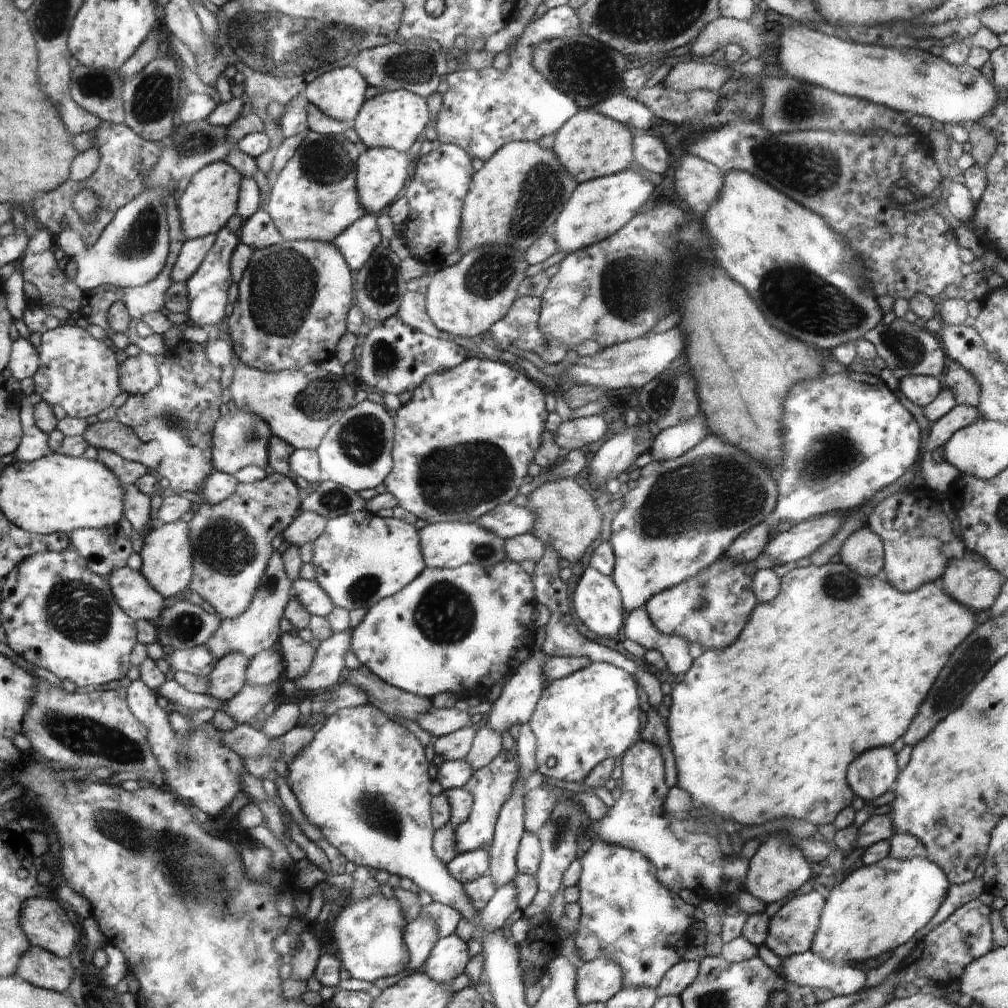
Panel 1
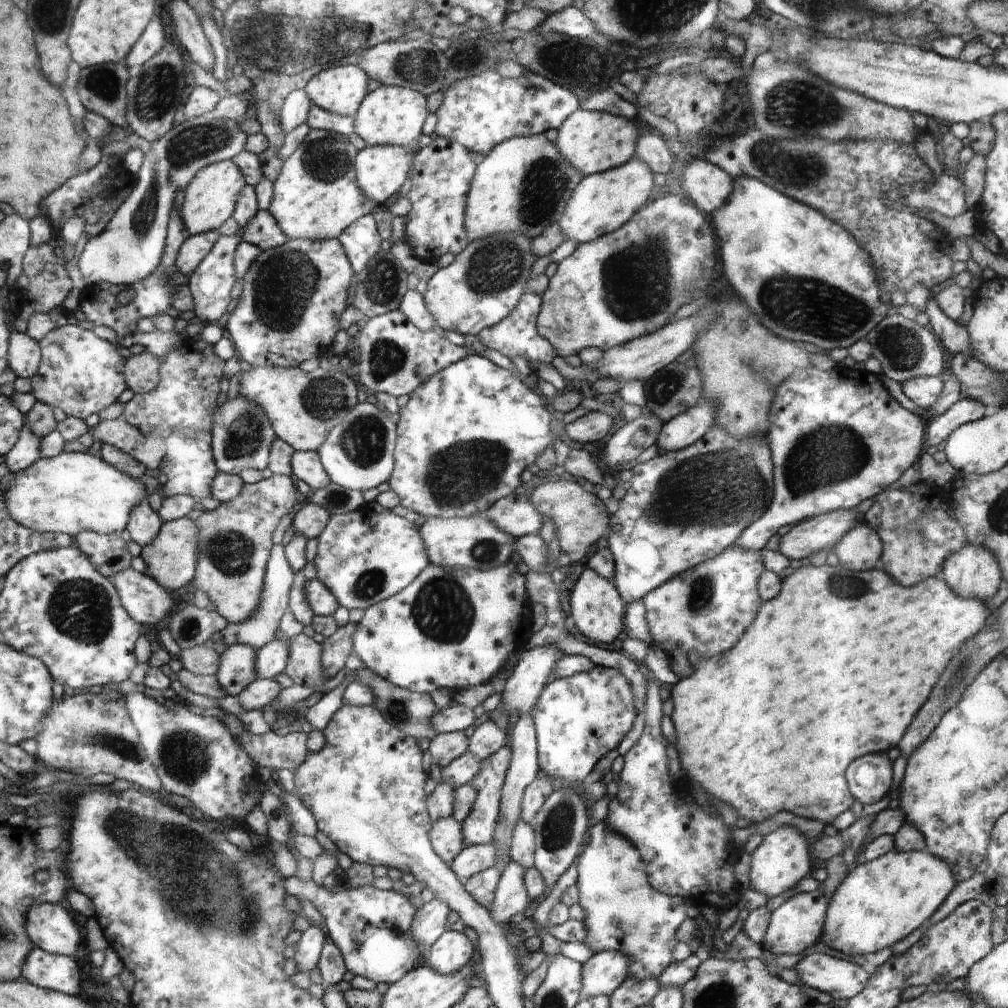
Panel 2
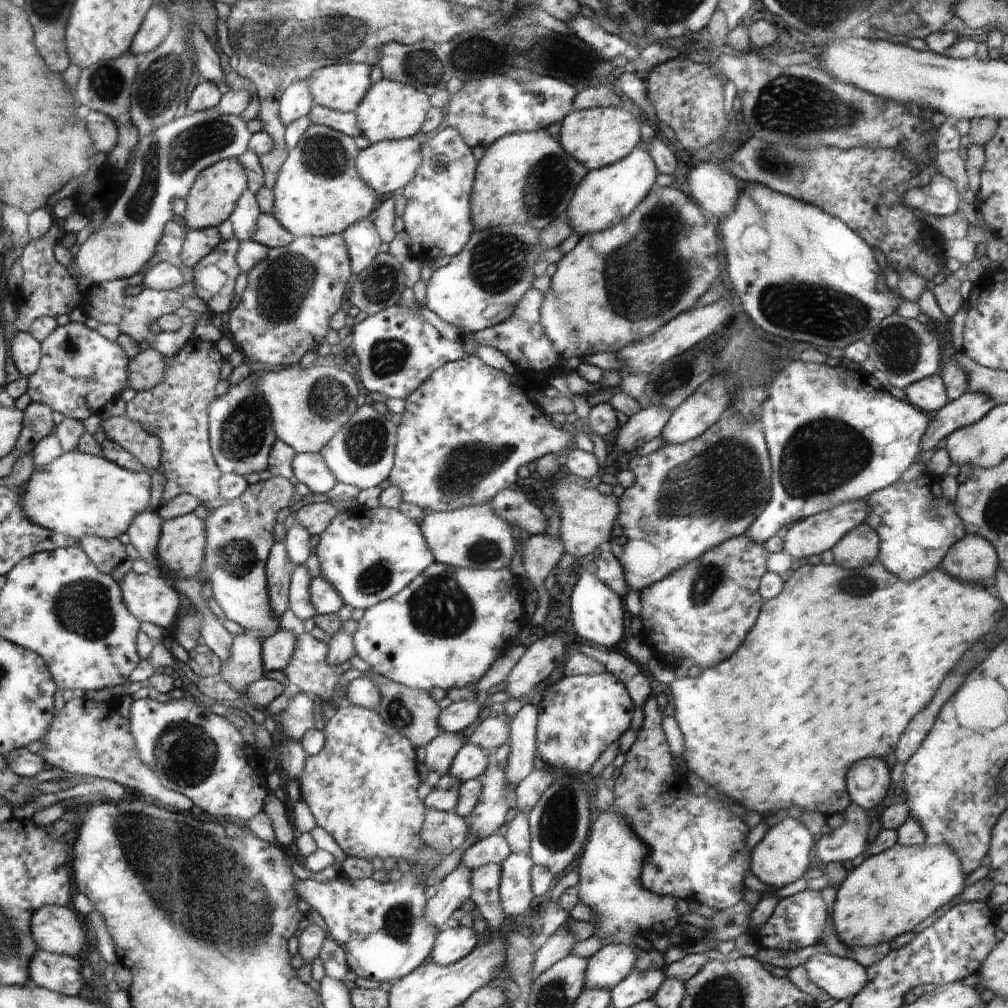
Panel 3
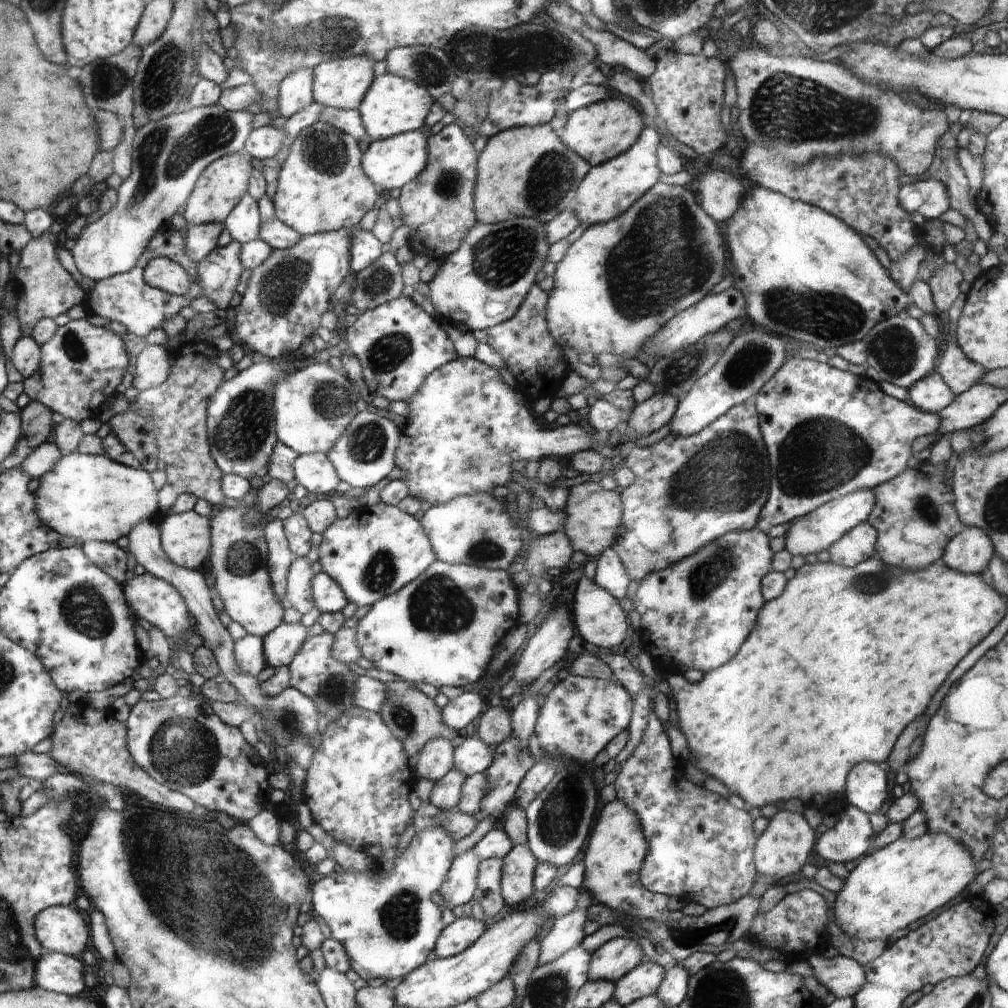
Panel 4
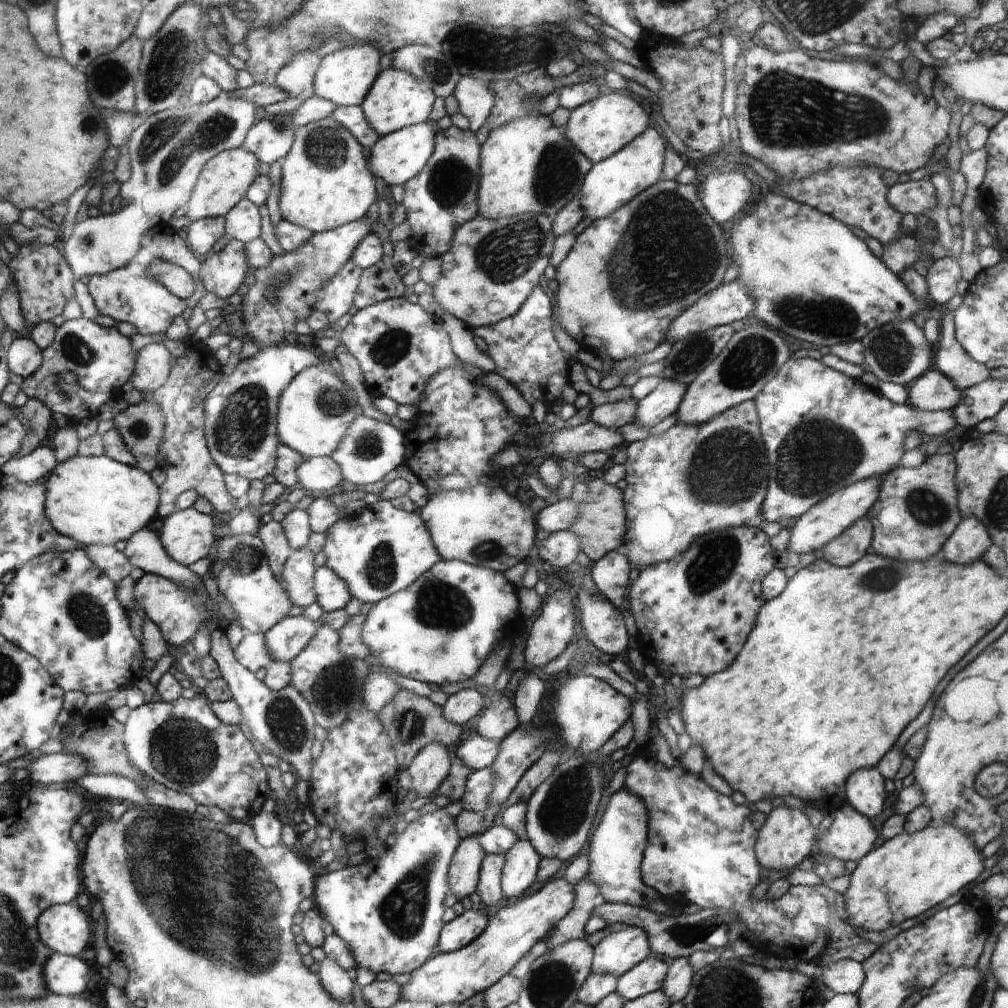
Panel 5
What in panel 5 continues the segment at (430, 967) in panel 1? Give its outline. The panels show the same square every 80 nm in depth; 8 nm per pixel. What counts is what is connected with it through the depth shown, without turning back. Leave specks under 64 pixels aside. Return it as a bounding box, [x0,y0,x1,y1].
[439,908,490,953]

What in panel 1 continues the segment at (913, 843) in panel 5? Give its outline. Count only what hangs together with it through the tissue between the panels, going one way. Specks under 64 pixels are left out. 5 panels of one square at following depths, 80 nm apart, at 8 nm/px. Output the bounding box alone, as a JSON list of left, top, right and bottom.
[812,856,950,968]

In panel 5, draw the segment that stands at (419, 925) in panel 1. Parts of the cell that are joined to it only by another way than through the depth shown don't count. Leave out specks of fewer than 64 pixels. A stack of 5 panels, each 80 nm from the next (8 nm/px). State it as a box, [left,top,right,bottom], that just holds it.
[449,835,484,902]

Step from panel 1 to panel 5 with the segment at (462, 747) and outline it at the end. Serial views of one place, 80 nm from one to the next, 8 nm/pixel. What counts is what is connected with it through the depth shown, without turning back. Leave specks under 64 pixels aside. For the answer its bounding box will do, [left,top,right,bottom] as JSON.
[407,742,454,797]

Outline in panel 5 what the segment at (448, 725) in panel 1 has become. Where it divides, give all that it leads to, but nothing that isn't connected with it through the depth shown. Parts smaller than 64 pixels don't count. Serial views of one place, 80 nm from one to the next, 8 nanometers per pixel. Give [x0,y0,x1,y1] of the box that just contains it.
[443,689,487,725]

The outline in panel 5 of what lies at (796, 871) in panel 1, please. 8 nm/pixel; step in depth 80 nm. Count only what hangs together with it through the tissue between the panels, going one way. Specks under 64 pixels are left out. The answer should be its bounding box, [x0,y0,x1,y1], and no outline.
[758,806,814,872]

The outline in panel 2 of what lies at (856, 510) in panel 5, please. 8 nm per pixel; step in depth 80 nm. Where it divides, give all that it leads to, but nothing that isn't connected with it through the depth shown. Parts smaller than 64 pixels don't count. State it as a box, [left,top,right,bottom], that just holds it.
[778,509,855,560]

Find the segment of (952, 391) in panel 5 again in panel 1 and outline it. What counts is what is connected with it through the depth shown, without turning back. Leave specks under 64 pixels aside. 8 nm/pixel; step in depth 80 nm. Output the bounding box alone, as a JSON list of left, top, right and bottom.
[899,375,942,407]

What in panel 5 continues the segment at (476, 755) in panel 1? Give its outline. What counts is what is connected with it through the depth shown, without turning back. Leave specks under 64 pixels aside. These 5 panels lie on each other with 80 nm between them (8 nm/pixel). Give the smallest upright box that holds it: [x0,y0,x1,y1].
[477,695,519,743]

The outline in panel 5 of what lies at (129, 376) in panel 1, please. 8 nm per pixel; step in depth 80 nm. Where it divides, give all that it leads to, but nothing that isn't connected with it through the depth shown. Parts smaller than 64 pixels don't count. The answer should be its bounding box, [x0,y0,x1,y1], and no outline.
[132,343,170,392]

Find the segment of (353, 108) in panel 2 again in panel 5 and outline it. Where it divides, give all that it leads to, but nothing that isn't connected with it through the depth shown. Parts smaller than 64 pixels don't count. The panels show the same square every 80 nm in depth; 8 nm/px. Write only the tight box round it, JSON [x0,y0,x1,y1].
[314,44,381,107]

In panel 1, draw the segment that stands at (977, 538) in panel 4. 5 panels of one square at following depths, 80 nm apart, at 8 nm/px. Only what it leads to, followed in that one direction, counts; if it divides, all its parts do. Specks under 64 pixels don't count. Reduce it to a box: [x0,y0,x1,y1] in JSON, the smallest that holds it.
[942,556,1004,614]

